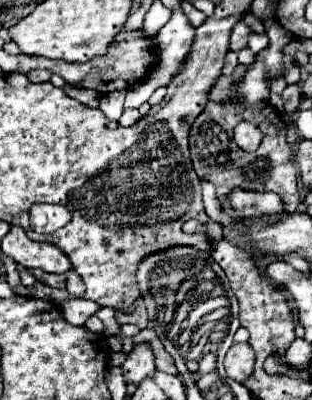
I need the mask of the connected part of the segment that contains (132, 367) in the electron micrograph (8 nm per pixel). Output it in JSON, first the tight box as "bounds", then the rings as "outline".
{"bounds":[123,342,155,384],"outline":[[[141,342],[133,348],[133,352],[127,356],[125,364],[123,364],[123,376],[127,380],[127,384],[139,384],[145,376],[155,372],[155,358],[153,358],[153,350],[147,342]]]}

